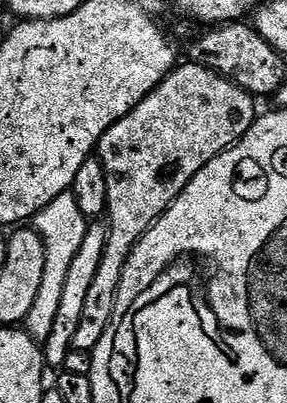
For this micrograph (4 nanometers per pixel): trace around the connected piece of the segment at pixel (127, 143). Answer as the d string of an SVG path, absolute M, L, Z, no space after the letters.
M189 60L178 65L160 82L152 92L135 107L130 114L123 116L104 134L98 142L95 157L103 164L107 172L107 248L103 248L103 260L89 294L85 298L79 328L75 332L73 349L92 352L103 340L111 316L115 316L115 300L119 284L123 280L123 268L133 251L133 245L155 225L165 209L187 188L187 184L203 167L215 160L225 150L231 149L239 139L253 126L259 117L259 109L254 95L239 88L230 78L217 74L205 66L199 66Z

